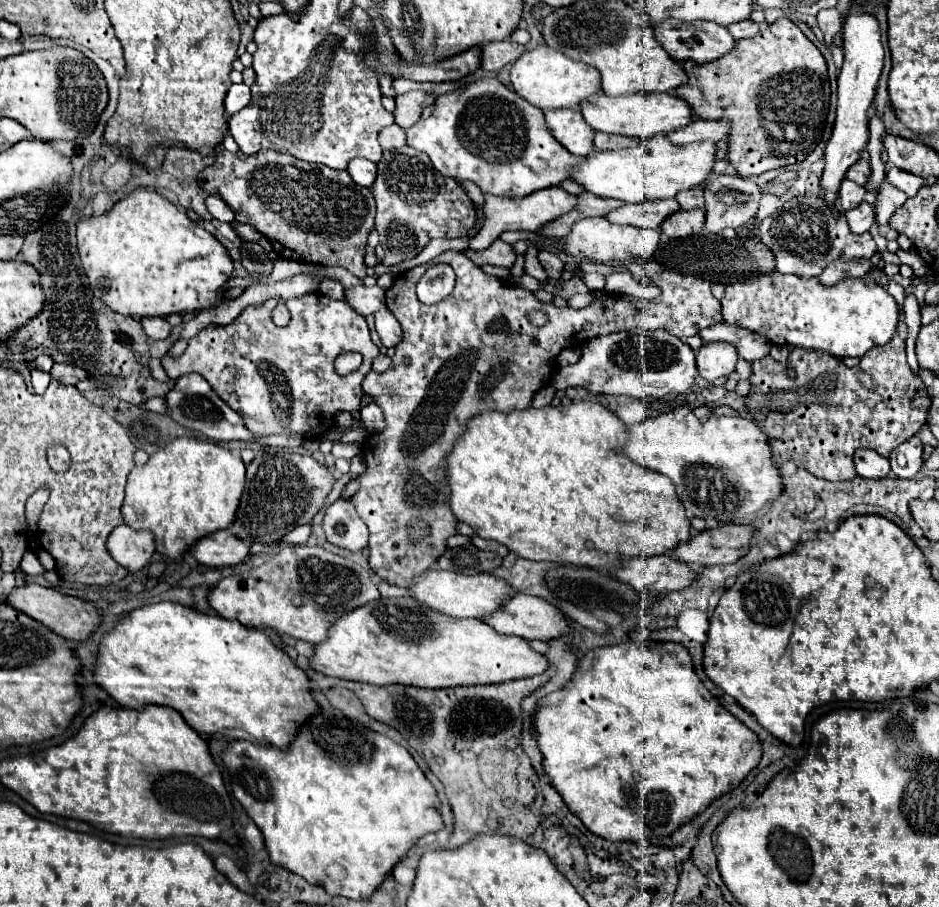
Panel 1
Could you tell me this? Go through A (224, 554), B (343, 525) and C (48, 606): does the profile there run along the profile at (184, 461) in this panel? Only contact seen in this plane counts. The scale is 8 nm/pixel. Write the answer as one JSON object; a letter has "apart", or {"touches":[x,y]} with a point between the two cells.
{"A":{"touches":[205,536]},"B":"apart","C":"apart"}

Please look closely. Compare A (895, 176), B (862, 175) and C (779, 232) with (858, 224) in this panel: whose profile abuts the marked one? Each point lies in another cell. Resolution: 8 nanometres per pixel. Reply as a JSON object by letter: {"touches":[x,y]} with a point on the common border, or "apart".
{"A":"apart","B":"apart","C":{"touches":[849,227]}}

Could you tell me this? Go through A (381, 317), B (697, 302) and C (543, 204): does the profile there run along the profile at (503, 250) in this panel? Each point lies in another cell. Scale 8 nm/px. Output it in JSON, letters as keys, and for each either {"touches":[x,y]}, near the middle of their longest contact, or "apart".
{"A":"apart","B":{"touches":[471,260]},"C":{"touches":[484,248]}}

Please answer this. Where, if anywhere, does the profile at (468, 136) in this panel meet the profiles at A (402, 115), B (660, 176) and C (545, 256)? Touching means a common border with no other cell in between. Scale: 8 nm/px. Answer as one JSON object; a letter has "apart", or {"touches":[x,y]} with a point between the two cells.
{"A":{"touches":[412,124]},"B":{"touches":[574,166]},"C":"apart"}

